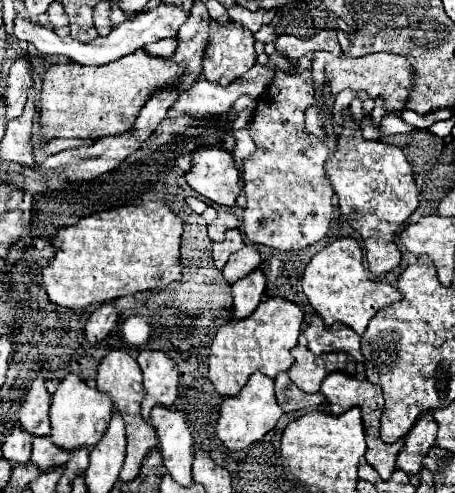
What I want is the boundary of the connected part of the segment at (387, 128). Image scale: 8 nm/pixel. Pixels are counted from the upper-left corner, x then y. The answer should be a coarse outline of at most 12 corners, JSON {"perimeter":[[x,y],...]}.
{"perimeter":[[397,114],[381,120],[381,134],[411,132]]}

